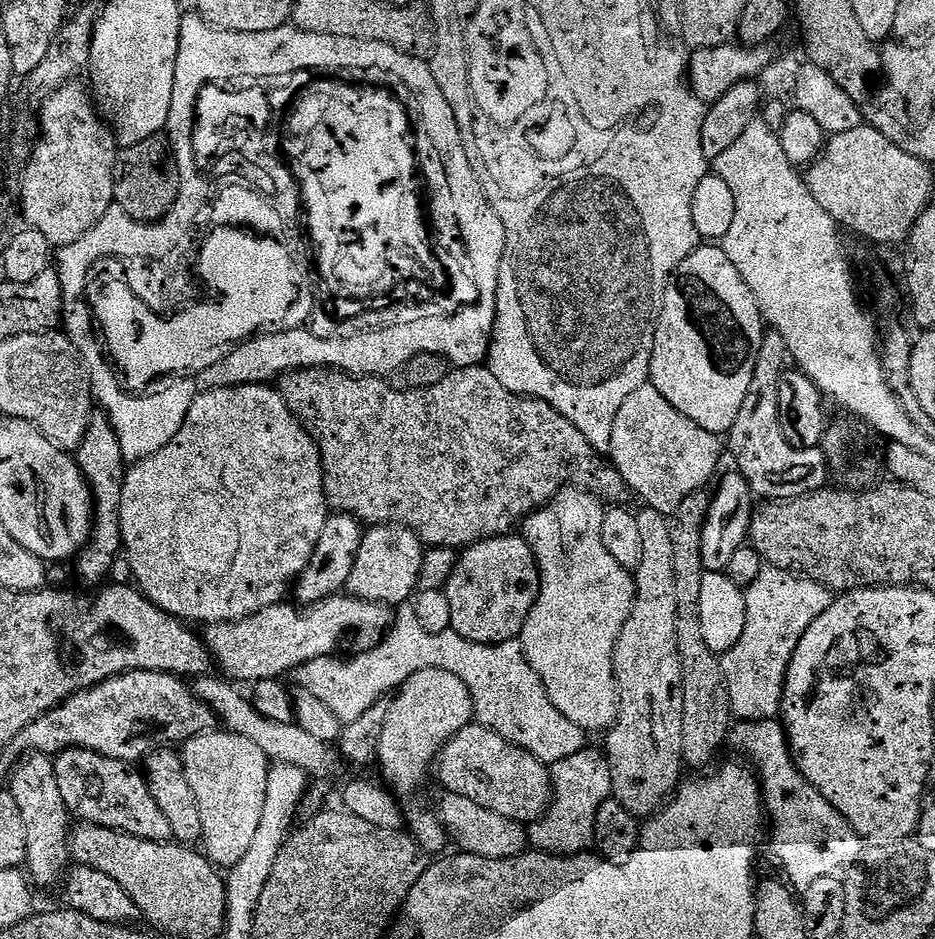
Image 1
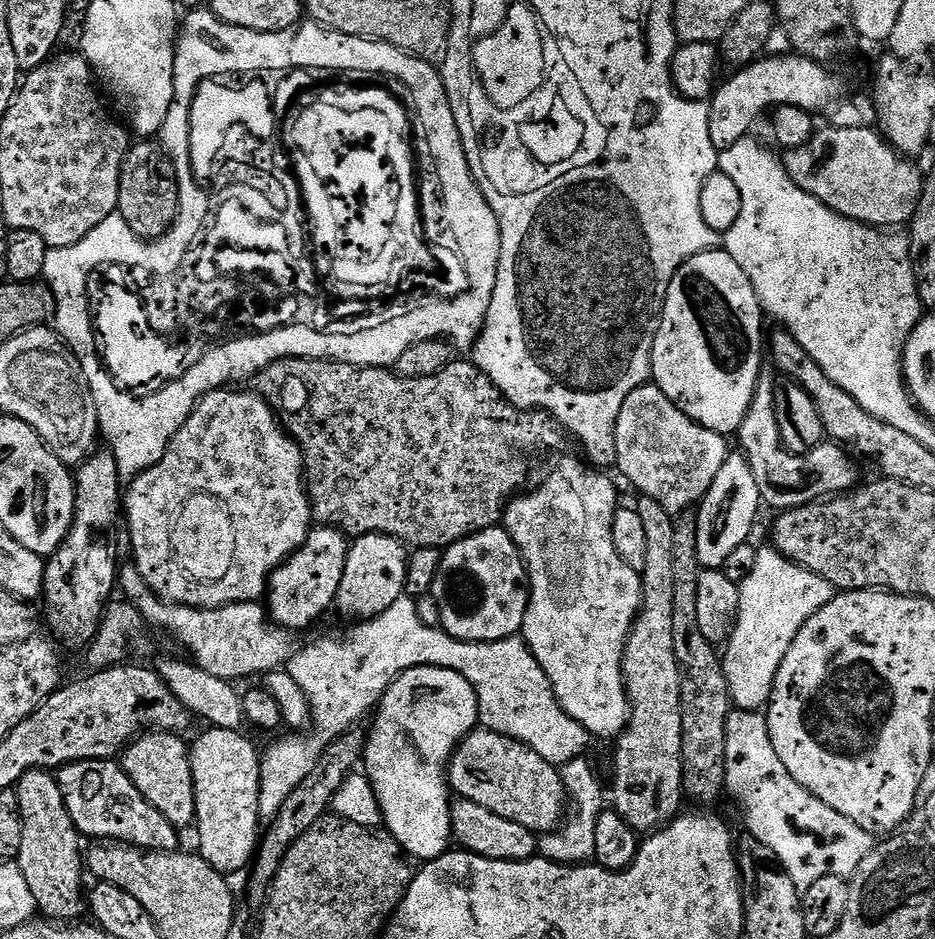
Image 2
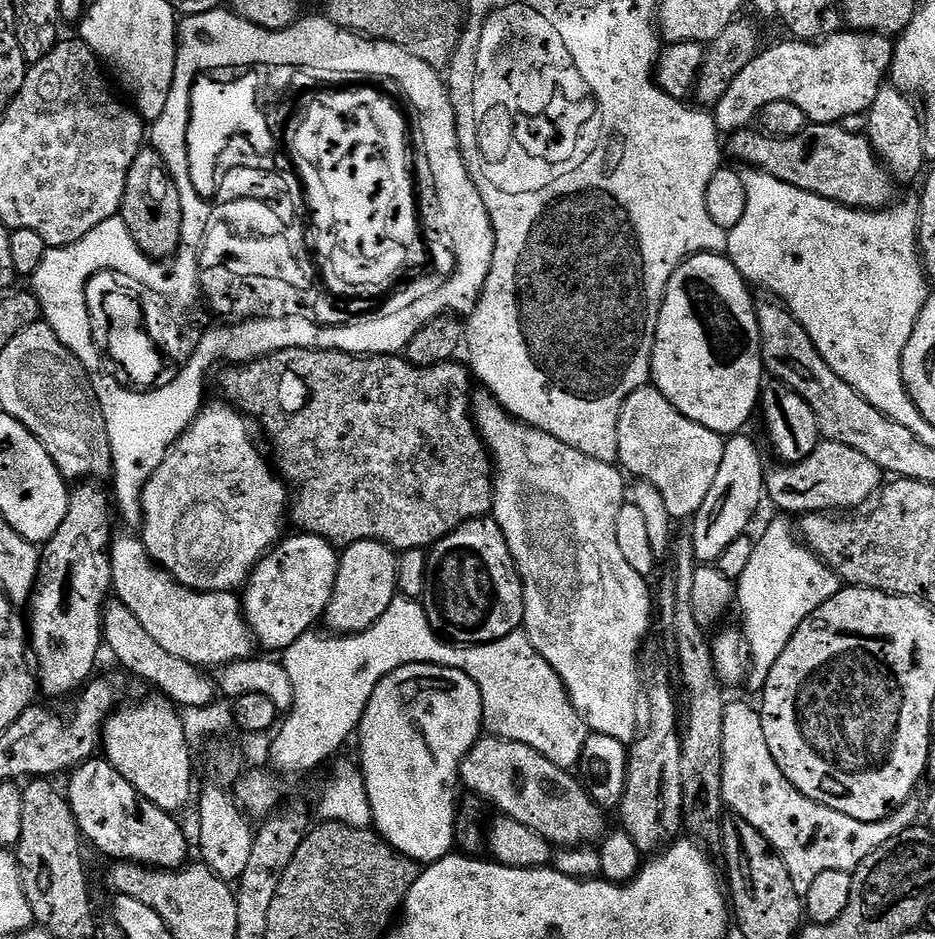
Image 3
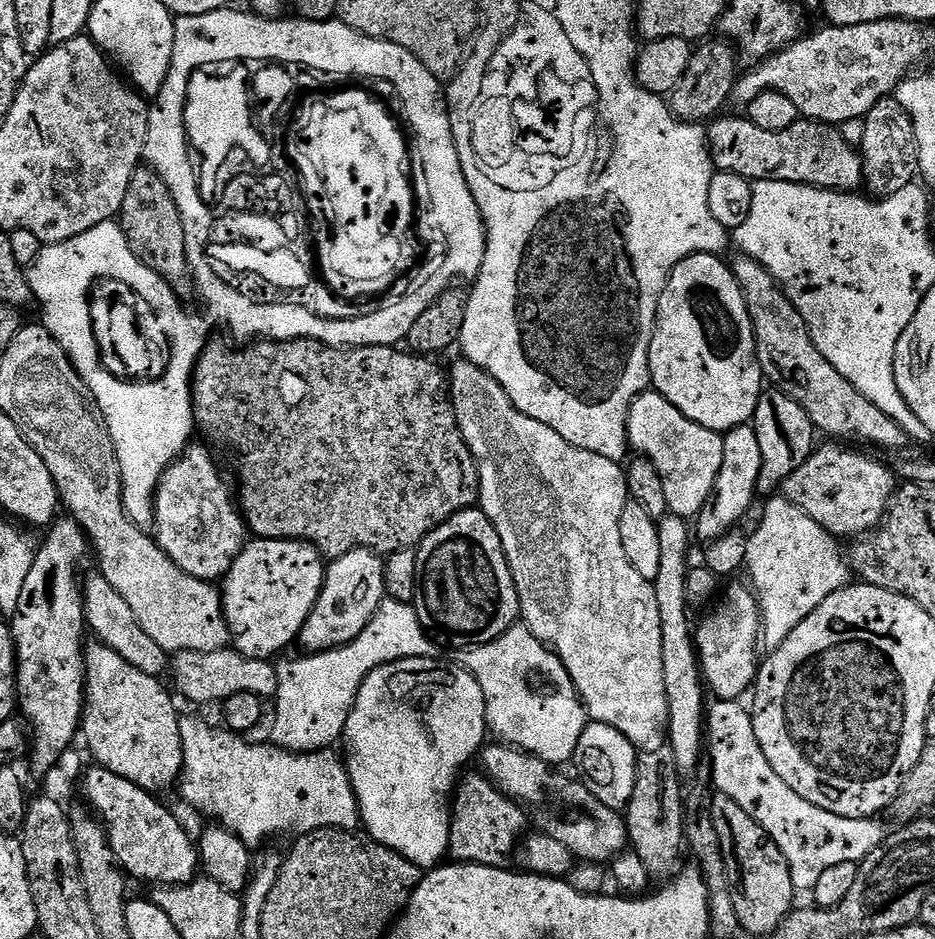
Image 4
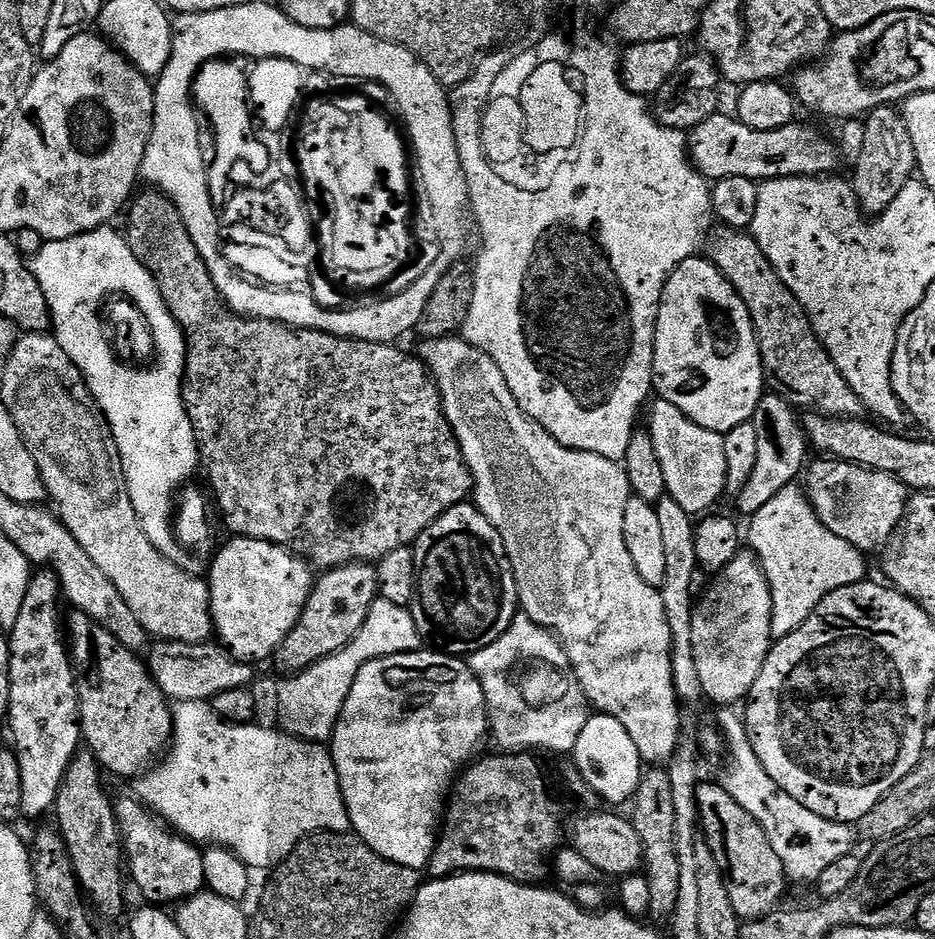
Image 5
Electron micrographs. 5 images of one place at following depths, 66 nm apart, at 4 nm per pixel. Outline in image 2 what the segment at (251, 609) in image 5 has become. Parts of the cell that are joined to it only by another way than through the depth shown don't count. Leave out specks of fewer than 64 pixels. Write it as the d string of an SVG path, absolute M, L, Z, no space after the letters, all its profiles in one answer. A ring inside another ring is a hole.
M313 527L308 540L296 551L295 556L272 571L268 579L266 611L273 624L295 634L320 620L336 603L338 586L342 586L342 570L350 547L349 537L339 528Z

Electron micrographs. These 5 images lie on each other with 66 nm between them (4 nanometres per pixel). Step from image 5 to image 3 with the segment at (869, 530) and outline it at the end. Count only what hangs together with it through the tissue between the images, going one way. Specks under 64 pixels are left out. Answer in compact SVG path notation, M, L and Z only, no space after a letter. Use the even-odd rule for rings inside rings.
M824 440L814 454L810 454L810 458L779 467L767 469L764 487L767 499L773 500L784 512L832 514L837 510L855 510L869 503L882 487L880 468L874 466L866 454L858 454L854 446L842 446L842 442Z

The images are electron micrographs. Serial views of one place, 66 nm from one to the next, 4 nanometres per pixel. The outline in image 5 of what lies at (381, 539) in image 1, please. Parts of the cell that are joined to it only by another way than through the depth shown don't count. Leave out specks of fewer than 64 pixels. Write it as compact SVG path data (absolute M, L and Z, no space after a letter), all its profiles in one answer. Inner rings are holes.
M357 562L341 568L325 571L324 576L312 585L312 593L286 642L274 657L275 663L285 668L285 673L306 671L310 666L322 662L330 654L342 650L362 630L362 622L370 614L370 606L378 598L376 569L371 563Z

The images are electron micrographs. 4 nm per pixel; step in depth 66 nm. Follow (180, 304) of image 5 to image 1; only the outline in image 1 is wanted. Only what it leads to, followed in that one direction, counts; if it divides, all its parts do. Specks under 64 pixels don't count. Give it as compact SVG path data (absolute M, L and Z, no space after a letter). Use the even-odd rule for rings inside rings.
M160 136L123 149L114 166L114 204L134 220L156 224L177 207L182 191L180 164L170 145ZM487 366L475 368L456 368L449 371L446 378L428 388L397 388L387 379L379 376L354 376L331 368L302 368L283 377L278 391L283 396L286 406L304 425L304 429L312 435L316 449L320 452L320 461L324 467L324 493L328 499L328 507L333 513L343 514L360 521L364 526L377 524L401 524L409 528L420 538L421 544L428 548L454 548L463 550L476 544L479 540L488 540L491 536L507 536L515 526L523 525L525 518L538 508L544 507L569 486L579 486L593 493L597 500L616 506L624 495L629 495L629 488L624 483L622 474L601 453L586 442L586 434L567 420L554 406L533 396L520 396L517 392L506 390L498 378L494 378L492 369Z

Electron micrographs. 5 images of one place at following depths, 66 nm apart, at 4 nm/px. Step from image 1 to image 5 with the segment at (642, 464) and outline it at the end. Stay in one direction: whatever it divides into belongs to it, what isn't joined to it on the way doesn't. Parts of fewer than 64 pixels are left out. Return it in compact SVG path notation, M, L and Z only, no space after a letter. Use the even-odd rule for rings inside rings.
M657 399L648 416L646 431L652 435L654 450L662 462L662 474L666 477L666 496L687 510L708 508L728 486L726 446L721 433L698 426L678 406Z

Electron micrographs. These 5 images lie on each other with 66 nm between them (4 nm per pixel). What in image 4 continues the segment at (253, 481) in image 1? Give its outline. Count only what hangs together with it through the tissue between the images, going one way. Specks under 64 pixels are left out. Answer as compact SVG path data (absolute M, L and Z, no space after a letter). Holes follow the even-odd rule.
M203 443L195 444L185 448L167 468L156 488L154 539L186 574L199 580L220 582L244 551L246 525L233 489L232 492L228 489L216 465L217 457Z

